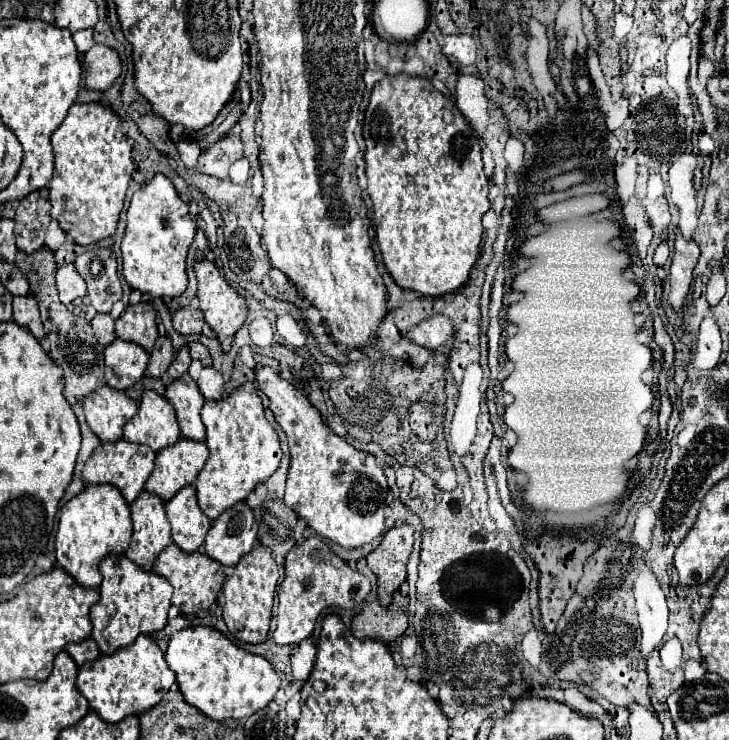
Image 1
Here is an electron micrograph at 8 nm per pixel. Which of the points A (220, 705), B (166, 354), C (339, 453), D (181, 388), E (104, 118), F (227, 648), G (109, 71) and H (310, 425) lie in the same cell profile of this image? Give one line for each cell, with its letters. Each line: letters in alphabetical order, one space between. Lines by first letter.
A F
B
C H
D
E
G

